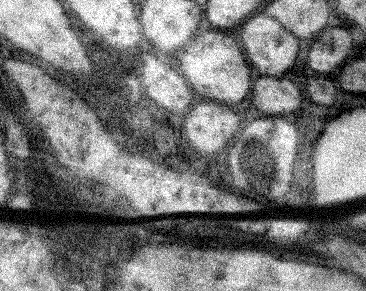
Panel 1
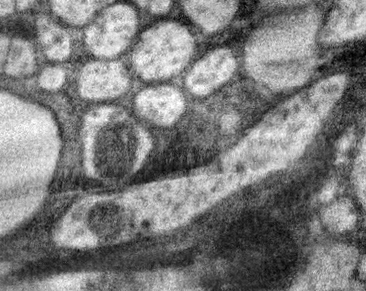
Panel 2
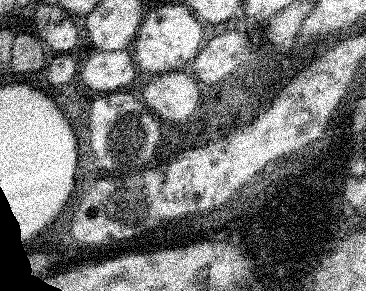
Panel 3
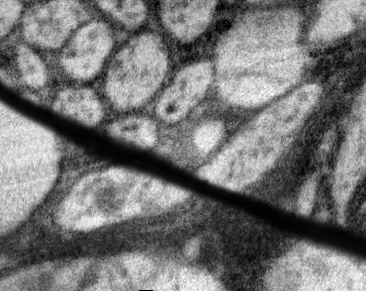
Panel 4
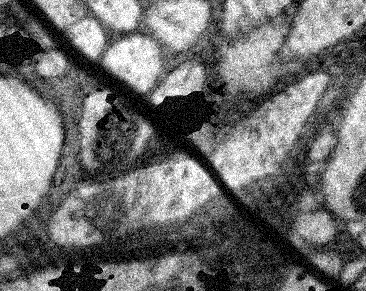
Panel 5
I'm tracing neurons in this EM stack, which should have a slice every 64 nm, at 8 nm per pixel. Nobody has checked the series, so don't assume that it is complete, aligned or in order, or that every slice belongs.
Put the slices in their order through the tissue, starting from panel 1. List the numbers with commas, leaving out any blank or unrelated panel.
1, 3, 5, 2, 4

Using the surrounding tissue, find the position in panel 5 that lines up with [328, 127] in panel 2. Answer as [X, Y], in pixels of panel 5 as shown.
[303, 131]

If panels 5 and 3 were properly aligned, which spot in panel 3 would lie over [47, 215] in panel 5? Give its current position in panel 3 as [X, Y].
[71, 214]

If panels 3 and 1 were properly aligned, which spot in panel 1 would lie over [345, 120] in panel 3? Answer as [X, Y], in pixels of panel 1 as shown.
[37, 146]

